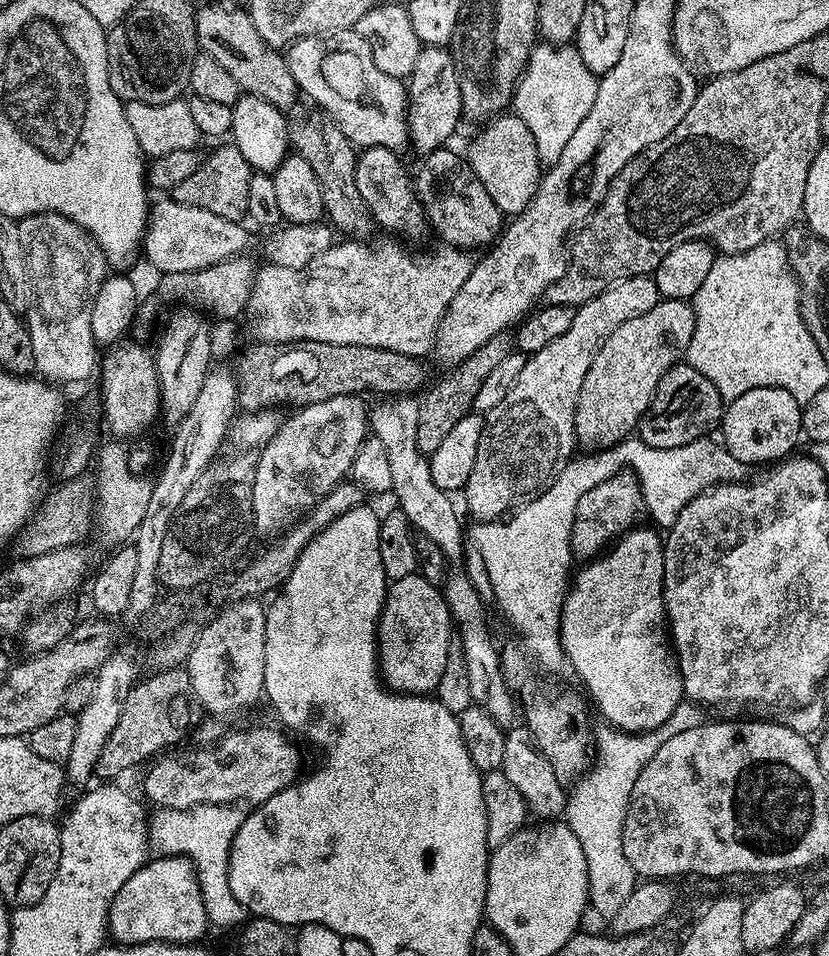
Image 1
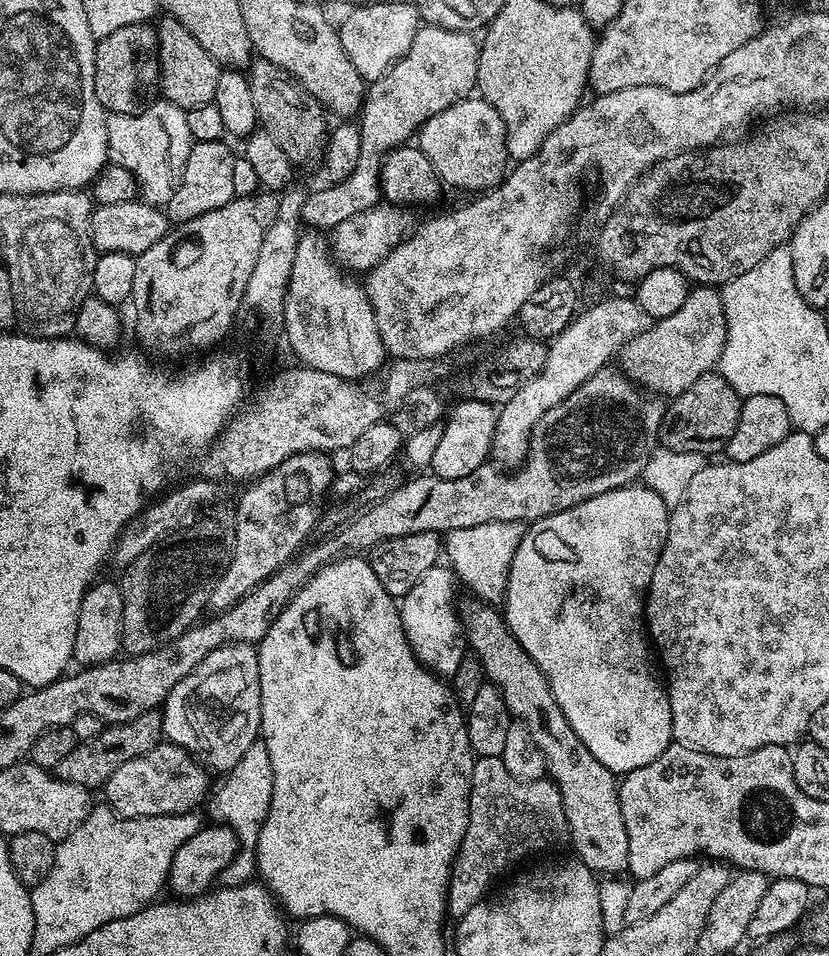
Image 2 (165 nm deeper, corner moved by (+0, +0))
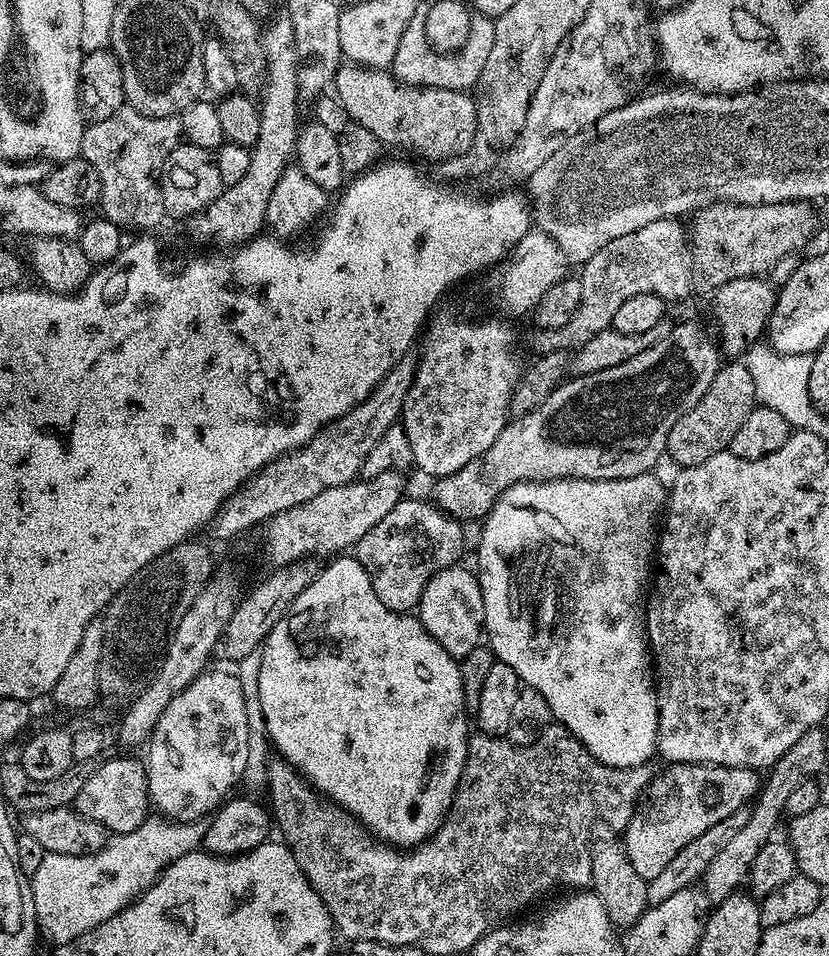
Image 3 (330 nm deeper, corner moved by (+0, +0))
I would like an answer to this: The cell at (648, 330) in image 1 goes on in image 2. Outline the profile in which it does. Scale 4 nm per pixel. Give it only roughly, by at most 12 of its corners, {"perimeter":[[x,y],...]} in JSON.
{"perimeter":[[696,286],[624,343],[618,368],[680,396],[719,365],[726,314]]}

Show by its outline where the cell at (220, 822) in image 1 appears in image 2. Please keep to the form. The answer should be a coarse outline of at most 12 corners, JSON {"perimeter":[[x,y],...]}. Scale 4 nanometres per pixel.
{"perimeter":[[257,742],[215,785],[208,812],[236,836],[225,885],[257,875],[256,843],[274,794]]}

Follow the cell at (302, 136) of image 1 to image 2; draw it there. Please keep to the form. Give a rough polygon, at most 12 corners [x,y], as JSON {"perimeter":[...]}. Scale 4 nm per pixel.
{"perimeter":[[274,62],[246,69],[257,125],[293,165],[328,142],[324,105]]}

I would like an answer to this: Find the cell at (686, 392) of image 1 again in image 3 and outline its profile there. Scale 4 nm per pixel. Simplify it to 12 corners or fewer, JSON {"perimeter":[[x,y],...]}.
{"perimeter":[[744,362],[710,390],[668,435],[681,468],[725,451],[758,407]]}

